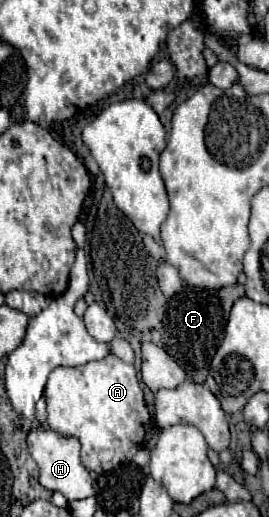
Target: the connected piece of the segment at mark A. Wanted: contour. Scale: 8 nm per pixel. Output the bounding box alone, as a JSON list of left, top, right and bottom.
[45,356,151,474]

